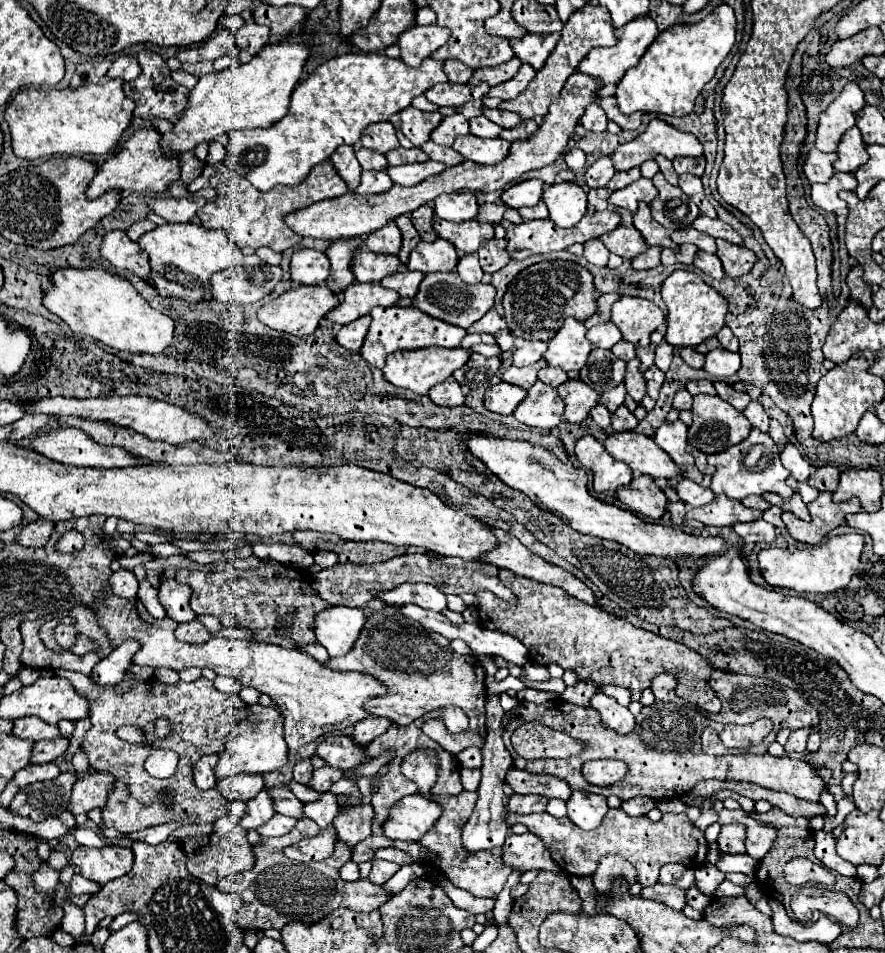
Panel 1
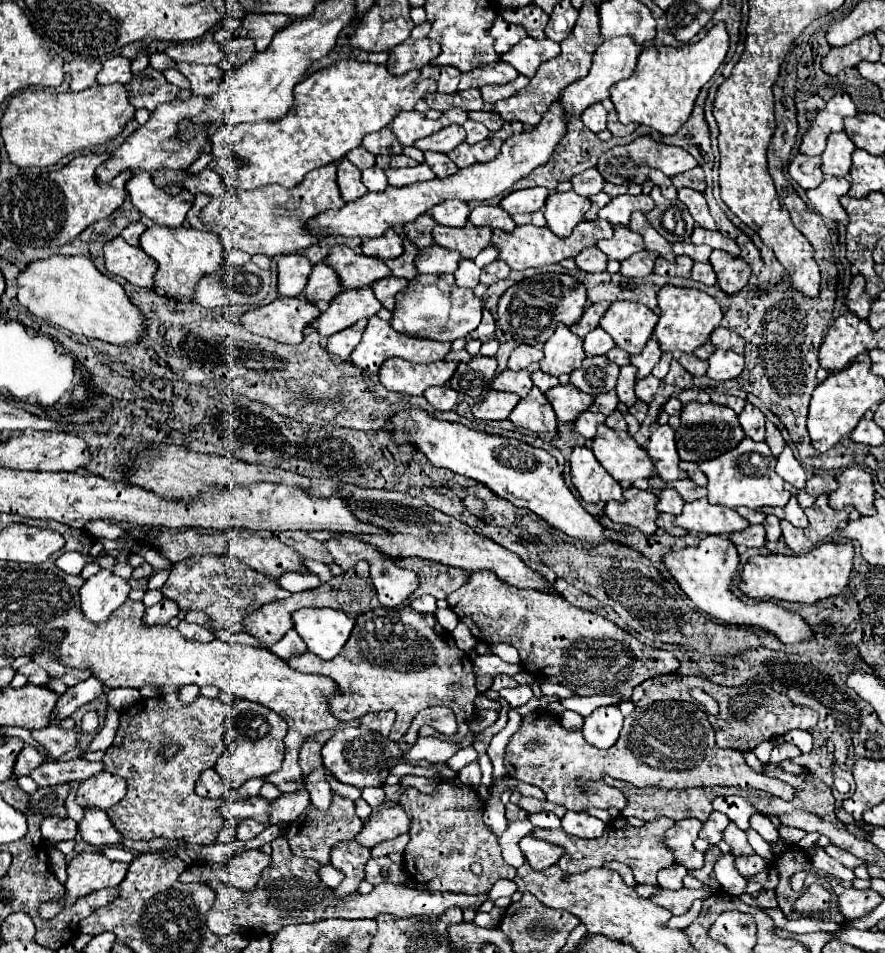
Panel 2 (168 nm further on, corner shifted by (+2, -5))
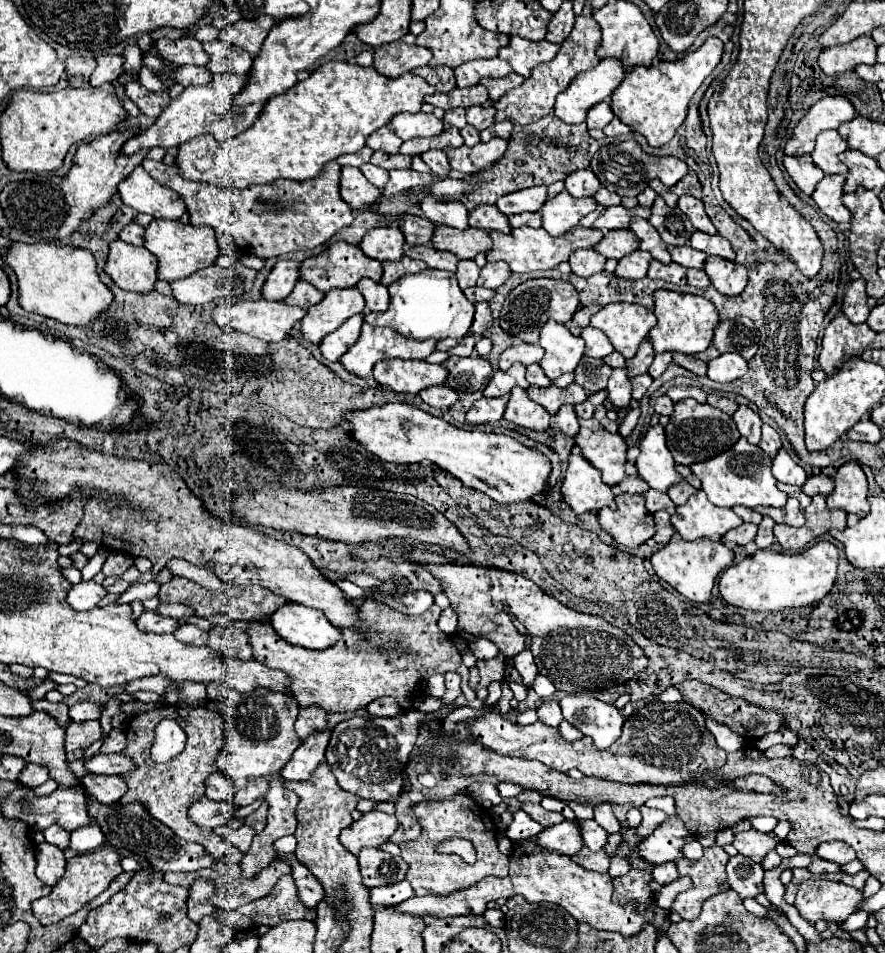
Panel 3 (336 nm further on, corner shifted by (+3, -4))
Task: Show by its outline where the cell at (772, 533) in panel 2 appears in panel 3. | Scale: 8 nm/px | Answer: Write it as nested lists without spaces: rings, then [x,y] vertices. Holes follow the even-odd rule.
[[[763,518],[761,524],[759,524],[759,532],[755,536],[755,542],[759,548],[769,548],[773,542],[775,542],[775,536],[773,536],[773,526],[775,522],[771,518]]]

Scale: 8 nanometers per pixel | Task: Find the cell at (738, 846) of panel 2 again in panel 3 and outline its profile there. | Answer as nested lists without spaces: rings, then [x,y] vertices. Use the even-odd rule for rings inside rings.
[[[749,830],[749,832],[737,832],[735,838],[733,838],[733,846],[737,848],[739,854],[755,860],[755,862],[761,862],[763,856],[775,848],[775,840],[757,832],[757,830]]]

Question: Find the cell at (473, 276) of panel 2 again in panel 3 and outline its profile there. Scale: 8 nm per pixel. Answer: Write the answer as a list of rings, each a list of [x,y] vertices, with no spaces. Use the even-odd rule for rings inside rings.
[[[459,260],[459,266],[457,266],[457,272],[455,274],[457,274],[459,286],[465,290],[465,288],[477,284],[479,266],[475,264],[475,260]]]

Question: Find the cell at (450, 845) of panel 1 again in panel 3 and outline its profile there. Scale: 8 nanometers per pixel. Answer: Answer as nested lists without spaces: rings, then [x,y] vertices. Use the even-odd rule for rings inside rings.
[[[467,792],[455,794],[445,800],[423,800],[417,802],[413,808],[415,818],[421,824],[421,836],[401,844],[401,856],[407,862],[407,880],[413,886],[417,896],[425,894],[449,894],[453,890],[471,888],[477,882],[481,882],[487,876],[499,876],[505,878],[509,874],[509,856],[501,854],[497,850],[495,840],[495,824],[489,818],[487,810],[481,808],[475,798],[471,798]],[[449,838],[465,838],[469,840],[477,850],[477,862],[467,864],[457,854],[441,854],[437,852],[437,846],[443,844]]]

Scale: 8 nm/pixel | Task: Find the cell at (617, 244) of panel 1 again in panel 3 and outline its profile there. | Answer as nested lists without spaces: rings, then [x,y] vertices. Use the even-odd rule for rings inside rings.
[[[611,230],[605,232],[601,242],[597,242],[597,246],[593,248],[597,248],[599,254],[603,254],[605,258],[621,260],[623,256],[629,256],[639,250],[639,242],[631,230]]]

